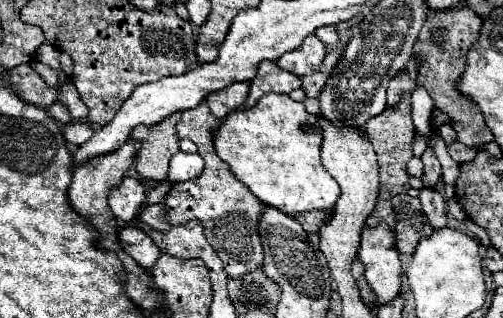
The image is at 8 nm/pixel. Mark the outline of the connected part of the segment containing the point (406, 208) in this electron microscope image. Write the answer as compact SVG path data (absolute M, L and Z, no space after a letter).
M409 194L393 196L393 210L397 212L397 226L395 226L395 242L397 250L403 254L413 254L415 246L421 238L433 234L433 228L421 208L419 198Z

